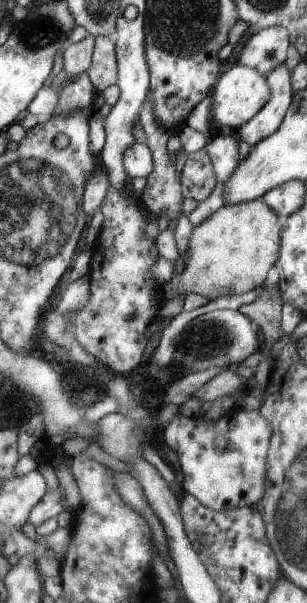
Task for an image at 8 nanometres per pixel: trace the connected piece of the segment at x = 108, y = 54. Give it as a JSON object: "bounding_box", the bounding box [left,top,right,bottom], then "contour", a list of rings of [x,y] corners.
{"bounding_box":[86,36,118,92],"contour":[[[97,36],[91,67],[86,71],[97,91],[103,92],[118,80],[116,43],[109,36]]]}

